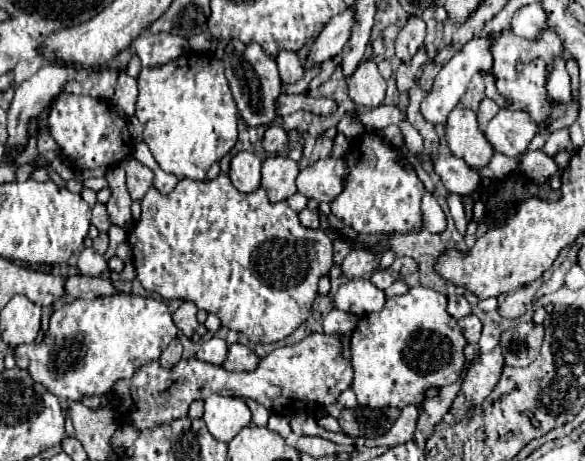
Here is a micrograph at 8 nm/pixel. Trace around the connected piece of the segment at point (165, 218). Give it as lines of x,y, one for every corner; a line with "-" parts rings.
218,174
208,182
184,178
166,196
152,186
140,204
140,220
132,224
126,240
132,248
138,280
148,292
158,292
166,300
192,302
216,314
222,326
242,332
260,344
284,340
310,316
318,280
332,266
332,240
324,230
304,228
286,202
272,204
264,188
242,194
226,174

